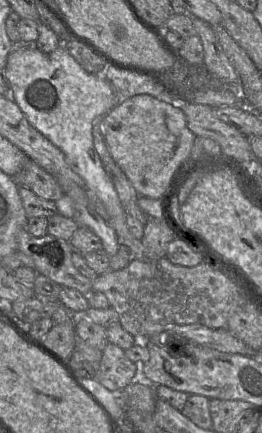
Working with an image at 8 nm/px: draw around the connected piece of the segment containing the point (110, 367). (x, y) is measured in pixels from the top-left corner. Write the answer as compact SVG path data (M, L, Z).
M108 343L102 351L100 366L95 379L111 392L129 385L136 377L137 365L115 344Z

